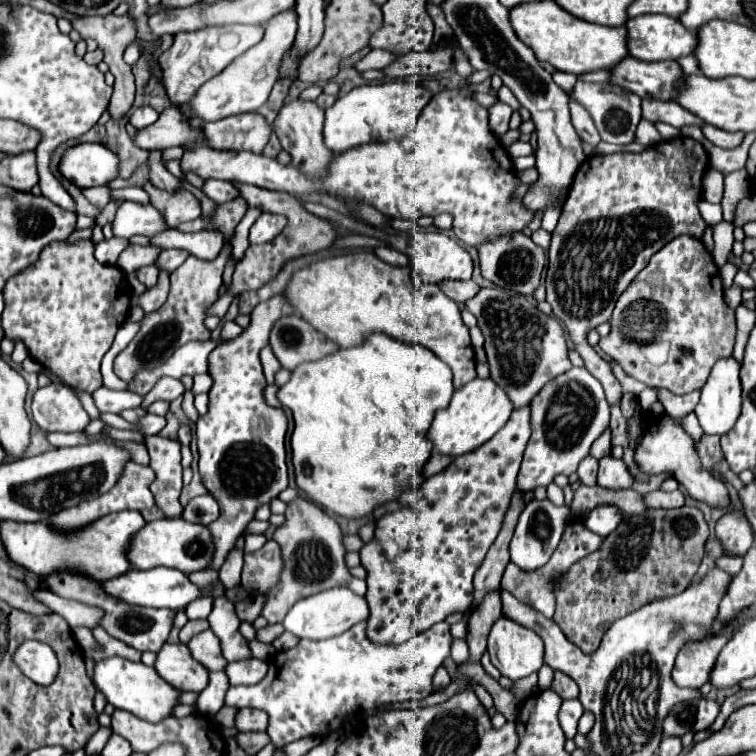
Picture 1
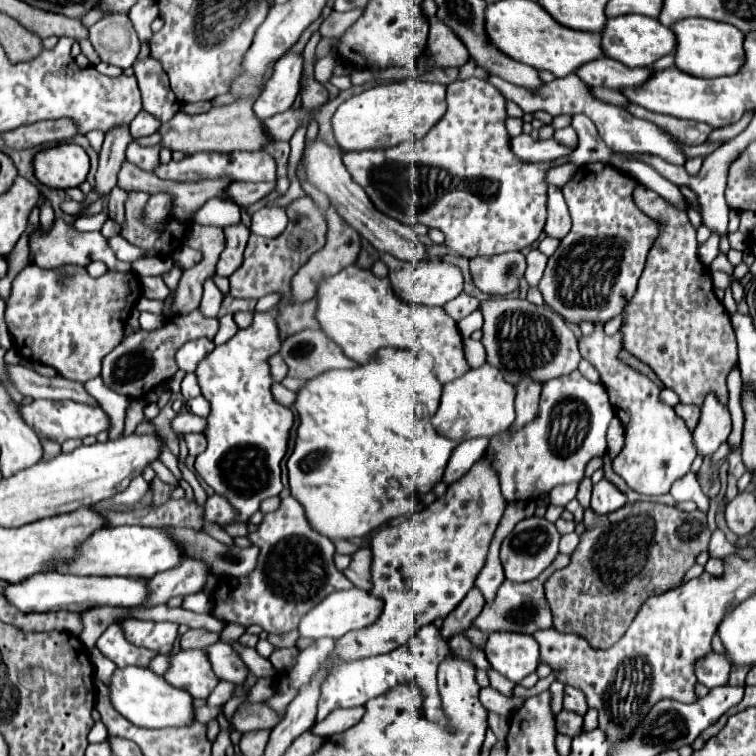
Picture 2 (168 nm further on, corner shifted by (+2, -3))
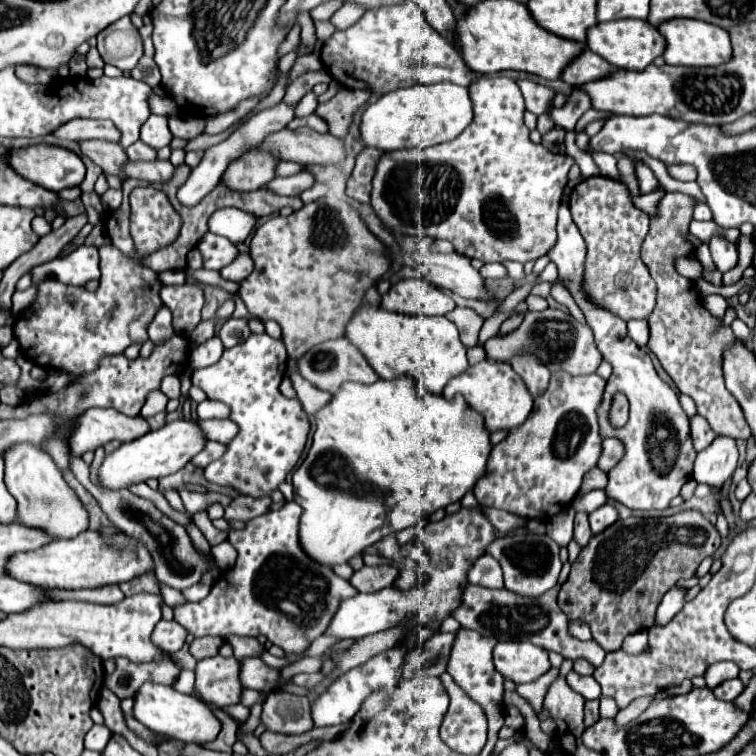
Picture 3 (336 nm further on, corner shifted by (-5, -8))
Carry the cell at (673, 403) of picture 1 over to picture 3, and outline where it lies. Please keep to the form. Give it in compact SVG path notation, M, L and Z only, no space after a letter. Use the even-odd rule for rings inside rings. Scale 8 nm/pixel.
M694 415L690 419L690 433L692 433L692 441L694 441L696 451L706 449L716 437L716 433L710 431L710 425L706 423L706 419L702 419L700 415Z

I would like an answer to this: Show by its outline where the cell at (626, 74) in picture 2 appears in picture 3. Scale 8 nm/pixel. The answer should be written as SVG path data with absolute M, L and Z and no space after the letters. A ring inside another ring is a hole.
M584 51L574 59L562 73L562 79L568 85L586 85L592 83L594 79L604 79L606 75L614 75L614 71L620 71L616 67L610 67L600 55L592 51Z

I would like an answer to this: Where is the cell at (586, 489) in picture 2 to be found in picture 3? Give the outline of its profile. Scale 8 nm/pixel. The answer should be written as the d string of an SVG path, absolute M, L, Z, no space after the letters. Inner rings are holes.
M578 511L576 521L574 521L574 539L584 547L590 537L592 537L592 531L590 531L590 523L588 523L588 513Z

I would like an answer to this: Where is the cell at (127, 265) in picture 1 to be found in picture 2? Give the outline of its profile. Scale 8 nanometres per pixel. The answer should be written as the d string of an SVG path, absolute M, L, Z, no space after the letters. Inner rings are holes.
M111 236L111 238L107 238L107 242L109 242L109 248L115 252L115 256L117 256L119 260L133 262L133 260L143 258L143 250L139 250L139 248L133 246L133 244L129 244L129 242L123 240L121 236Z

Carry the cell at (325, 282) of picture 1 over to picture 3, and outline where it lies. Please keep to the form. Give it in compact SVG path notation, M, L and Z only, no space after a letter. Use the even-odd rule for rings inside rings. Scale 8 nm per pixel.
M362 303L346 323L346 339L358 347L382 379L394 379L406 373L416 377L426 391L436 395L442 393L450 379L462 375L468 367L466 347L462 347L458 329L446 317L412 317L386 311L380 303Z

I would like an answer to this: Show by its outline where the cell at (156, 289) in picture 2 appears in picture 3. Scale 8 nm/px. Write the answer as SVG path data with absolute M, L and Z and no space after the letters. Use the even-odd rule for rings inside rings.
M190 283L166 285L160 289L160 299L174 315L174 331L190 337L194 327L200 323L200 309L204 305L202 289Z

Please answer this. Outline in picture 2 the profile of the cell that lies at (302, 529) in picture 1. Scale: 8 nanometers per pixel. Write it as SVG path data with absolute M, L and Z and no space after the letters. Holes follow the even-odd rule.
M293 496L281 498L279 510L263 514L261 524L247 538L253 546L259 546L257 566L243 580L223 578L217 584L221 590L211 594L213 606L209 614L221 622L235 622L243 628L257 624L267 634L285 634L295 630L301 616L331 592L353 586L333 564L335 546L307 524L305 512Z

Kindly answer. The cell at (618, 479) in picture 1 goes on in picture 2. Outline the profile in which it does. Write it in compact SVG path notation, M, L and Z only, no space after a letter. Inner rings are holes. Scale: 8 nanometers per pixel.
M601 480L597 486L593 486L591 510L595 514L609 514L613 510L619 510L625 502L627 502L625 494L621 494L611 482Z

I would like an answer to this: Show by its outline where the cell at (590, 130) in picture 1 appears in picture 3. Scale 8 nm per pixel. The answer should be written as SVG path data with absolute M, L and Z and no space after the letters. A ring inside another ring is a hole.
M712 235L708 245L710 245L712 259L714 259L720 273L726 273L736 265L736 261L738 261L736 245L732 241L728 241L724 235Z

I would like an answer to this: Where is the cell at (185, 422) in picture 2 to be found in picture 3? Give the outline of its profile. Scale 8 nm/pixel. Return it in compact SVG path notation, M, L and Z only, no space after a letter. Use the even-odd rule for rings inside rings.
M208 419L208 421L198 421L198 423L204 437L218 443L228 443L238 433L238 425L230 419Z

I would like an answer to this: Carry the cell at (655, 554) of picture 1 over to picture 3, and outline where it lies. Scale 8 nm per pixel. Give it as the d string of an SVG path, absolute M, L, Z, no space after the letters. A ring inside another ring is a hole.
M680 511L662 519L618 519L606 531L592 535L588 545L580 551L578 559L572 565L570 577L558 593L558 605L566 613L568 621L582 621L590 627L594 641L606 649L616 651L622 645L622 639L630 633L650 629L656 619L656 607L662 595L676 585L680 579L690 579L696 575L700 561L708 555L714 555L720 547L718 529L698 511Z

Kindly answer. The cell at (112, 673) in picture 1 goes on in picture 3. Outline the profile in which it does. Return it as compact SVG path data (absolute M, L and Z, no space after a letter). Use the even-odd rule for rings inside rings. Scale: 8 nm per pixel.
M144 683L140 687L140 691L134 695L134 717L142 725L150 727L152 731L160 735L168 735L172 739L180 739L186 743L196 743L196 745L214 741L222 727L206 703L200 703L200 699L192 695L184 695L160 683Z

